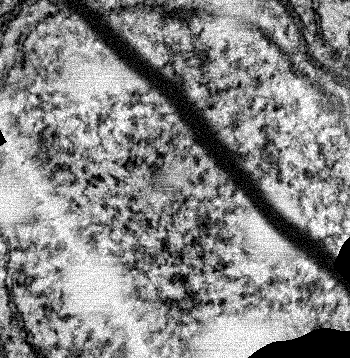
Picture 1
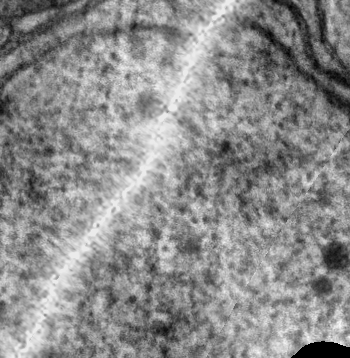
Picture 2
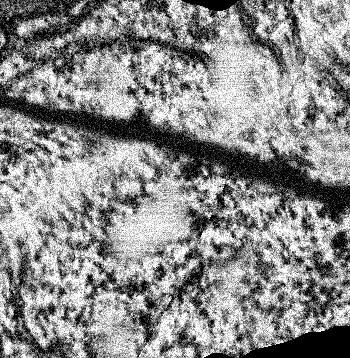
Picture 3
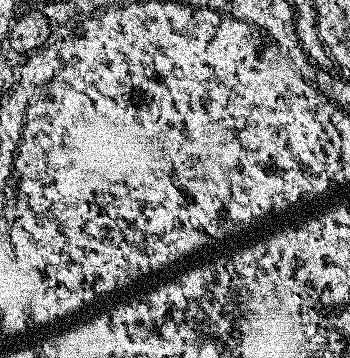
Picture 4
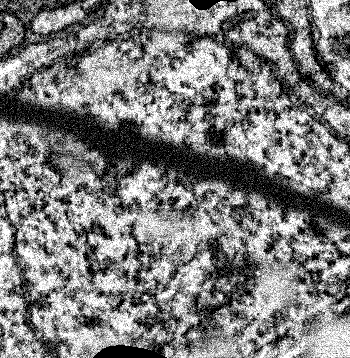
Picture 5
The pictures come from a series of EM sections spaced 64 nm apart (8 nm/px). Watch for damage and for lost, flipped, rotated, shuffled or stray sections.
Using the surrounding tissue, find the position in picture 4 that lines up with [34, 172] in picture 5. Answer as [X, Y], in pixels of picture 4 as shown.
[46, 232]

